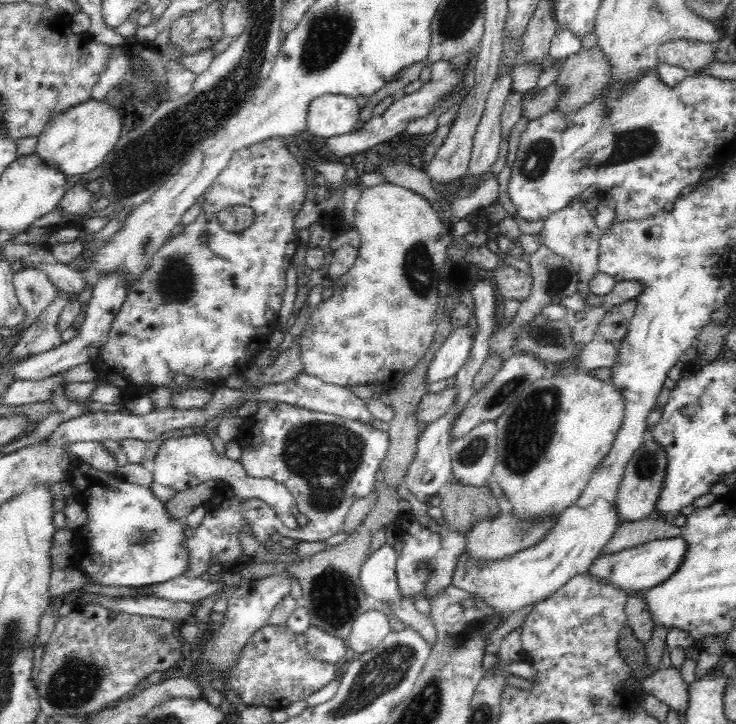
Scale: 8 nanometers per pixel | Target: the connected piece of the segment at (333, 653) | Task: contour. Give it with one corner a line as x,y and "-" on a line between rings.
311,625
305,632
308,654
315,659
336,664
340,660
346,660
349,650
344,641
333,634

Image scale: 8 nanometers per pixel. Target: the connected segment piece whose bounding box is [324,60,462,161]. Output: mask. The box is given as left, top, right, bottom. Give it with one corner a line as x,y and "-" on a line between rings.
437,61
432,63
432,78
423,83
419,90
414,91
411,94
403,94
395,98
395,100
388,106
388,108
381,115
373,115
363,127
357,131
352,131
342,136
332,136
332,138
324,139
324,148
334,154
334,156
340,156
343,161
348,159
359,157
368,148
380,144
380,142
386,142
390,138
394,138
396,134
400,134
405,130
408,123
413,120
418,120
422,116
426,116
432,112
437,104
447,97
448,93
462,80
462,77
458,77
448,61

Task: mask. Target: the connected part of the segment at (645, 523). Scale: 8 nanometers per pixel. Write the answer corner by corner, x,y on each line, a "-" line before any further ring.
646,517
639,521
626,521
617,526
614,536
602,548
600,556
636,548
652,540
666,540
666,538
678,538
678,536
681,536
681,527
664,519

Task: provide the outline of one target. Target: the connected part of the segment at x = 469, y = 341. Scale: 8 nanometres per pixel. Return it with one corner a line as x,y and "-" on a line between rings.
469,325
452,330
426,368
426,392
428,384
446,380
458,372
474,346
474,334

